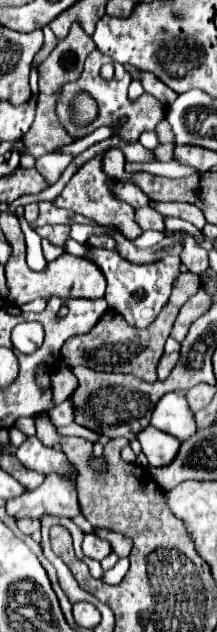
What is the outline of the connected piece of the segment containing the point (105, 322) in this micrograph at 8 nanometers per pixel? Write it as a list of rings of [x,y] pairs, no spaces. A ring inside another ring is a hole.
[[[183,269],[181,277],[177,279],[177,285],[173,285],[173,293],[169,297],[169,303],[165,305],[165,309],[159,313],[159,317],[153,321],[153,325],[149,325],[149,329],[137,329],[127,325],[127,321],[113,311],[107,311],[105,317],[93,327],[93,331],[85,333],[85,335],[75,335],[69,341],[65,341],[61,353],[63,353],[63,361],[71,367],[77,365],[85,365],[97,371],[117,371],[117,373],[133,373],[135,377],[147,381],[147,383],[155,383],[157,381],[157,363],[163,355],[163,345],[165,339],[169,337],[175,317],[179,313],[179,309],[183,307],[183,303],[193,297],[199,291],[199,277],[189,273],[187,269]]]

